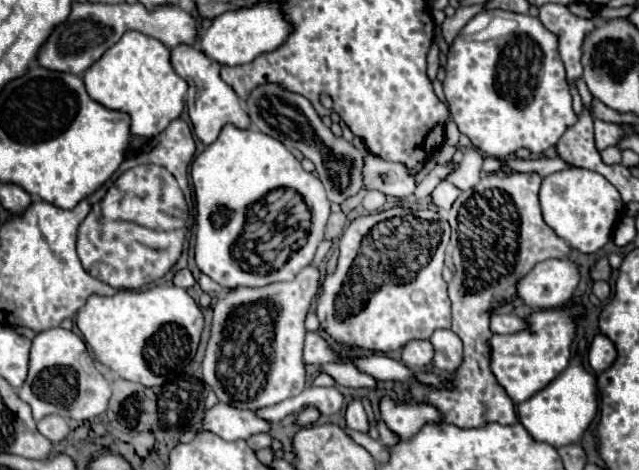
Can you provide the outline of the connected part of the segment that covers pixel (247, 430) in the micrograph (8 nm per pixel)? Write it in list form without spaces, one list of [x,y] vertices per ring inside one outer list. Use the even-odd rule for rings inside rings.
[[[216,403],[204,415],[204,429],[210,429],[212,433],[220,435],[226,441],[236,441],[248,439],[258,433],[268,433],[272,429],[272,423],[258,417],[254,411]]]

